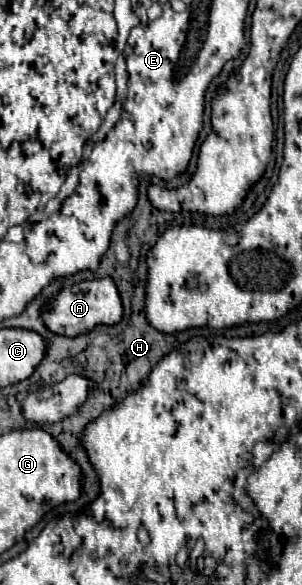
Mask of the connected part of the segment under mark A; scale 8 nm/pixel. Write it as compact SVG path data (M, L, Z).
M110 276L106 278L98 278L98 280L90 280L90 282L78 282L72 284L68 288L62 288L56 298L50 304L50 310L46 310L42 314L46 326L62 336L68 338L76 338L80 334L92 332L96 326L112 326L116 322L120 322L124 310L122 310L122 300L118 294L118 288L114 284L114 280Z

